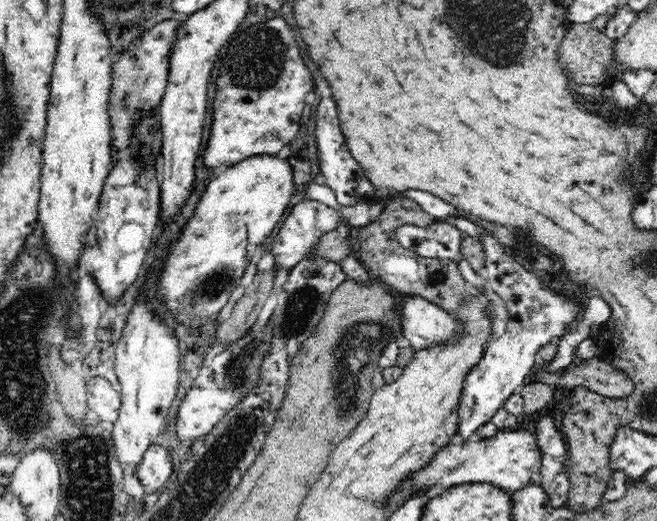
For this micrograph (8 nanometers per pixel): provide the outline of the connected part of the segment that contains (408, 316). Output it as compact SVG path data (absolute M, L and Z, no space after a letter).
M399 295L399 299L402 299L402 334L410 340L415 351L456 336L457 321L440 306L422 297Z

